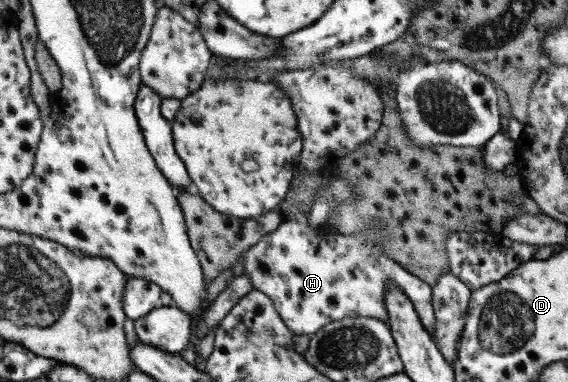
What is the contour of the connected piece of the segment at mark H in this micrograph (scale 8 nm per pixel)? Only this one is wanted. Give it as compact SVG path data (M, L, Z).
M374 218L368 220L366 224L369 224L369 226L364 233L346 235L329 233L324 235L324 238L318 238L318 235L312 233L305 223L283 220L273 232L270 232L267 236L262 236L262 239L258 240L256 245L245 251L242 255L244 258L242 272L244 272L244 276L250 278L253 289L262 292L271 301L274 310L278 312L278 316L293 335L307 334L311 336L326 324L346 317L370 316L370 318L374 317L386 324L388 313L386 313L386 307L384 307L385 291L388 282L392 282L391 284L395 285L412 304L420 324L424 326L428 336L434 341L431 287L381 254L379 244L381 244L381 240L385 240L384 220Z

